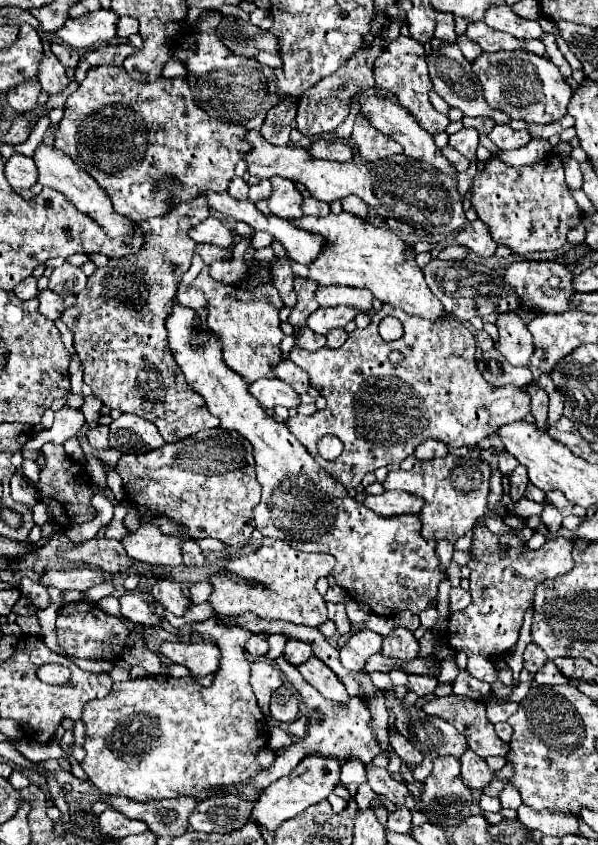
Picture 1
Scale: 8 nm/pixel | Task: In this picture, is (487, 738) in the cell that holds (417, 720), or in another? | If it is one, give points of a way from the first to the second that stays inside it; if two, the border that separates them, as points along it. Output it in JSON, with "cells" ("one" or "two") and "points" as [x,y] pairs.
{"cells":"two","points":[[422,709],[427,715],[439,717],[454,725],[455,729],[467,738],[470,748]]}

